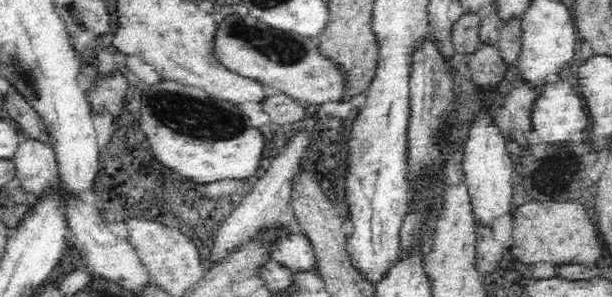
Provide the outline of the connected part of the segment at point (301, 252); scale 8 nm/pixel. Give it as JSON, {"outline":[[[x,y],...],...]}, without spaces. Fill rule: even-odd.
{"outline":[[[301,232],[283,235],[273,248],[272,257],[291,270],[316,272],[317,259],[311,241]]]}

